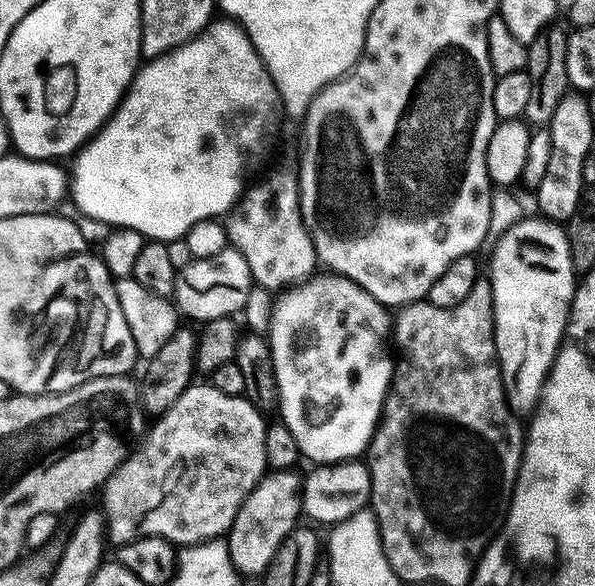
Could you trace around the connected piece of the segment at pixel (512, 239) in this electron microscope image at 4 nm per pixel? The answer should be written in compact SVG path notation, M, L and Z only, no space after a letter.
M526 216L521 222L508 228L494 243L494 255L490 258L490 287L494 293L494 343L498 364L502 368L502 387L506 390L506 402L515 416L533 415L546 385L546 376L554 364L554 357L562 345L566 332L566 320L570 317L570 303L574 301L576 271L568 248L566 231L561 225L541 216Z

